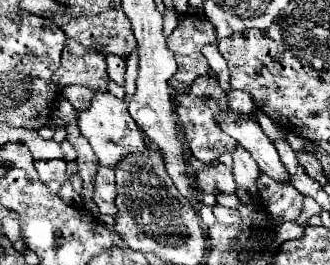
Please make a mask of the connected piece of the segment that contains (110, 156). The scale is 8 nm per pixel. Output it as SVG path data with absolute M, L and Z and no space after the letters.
M95 93L91 107L87 111L79 111L77 125L79 125L81 133L89 139L89 143L99 159L99 165L103 165L103 167L115 169L123 159L127 159L131 155L145 155L145 151L147 151L145 135L137 127L137 123L131 119L131 115L125 107L125 101L113 97L111 93Z

